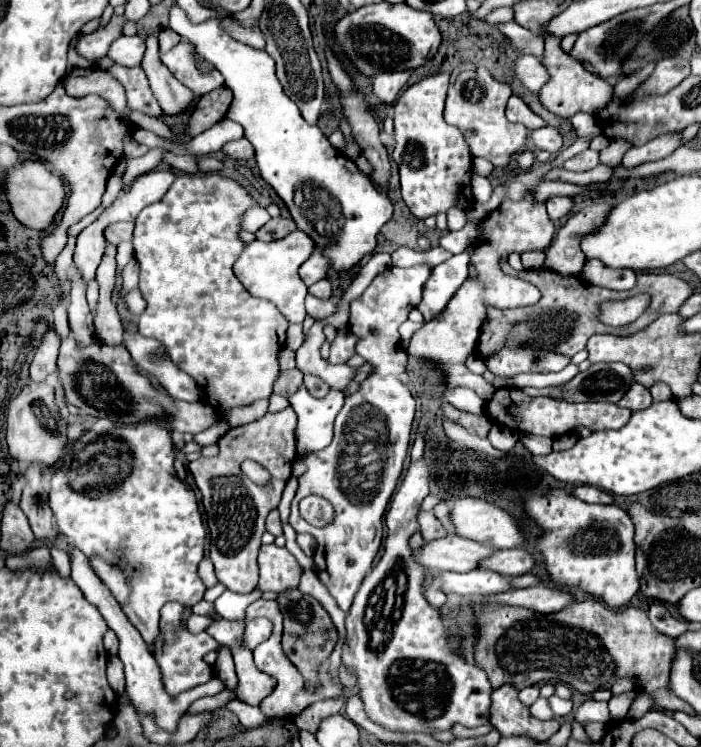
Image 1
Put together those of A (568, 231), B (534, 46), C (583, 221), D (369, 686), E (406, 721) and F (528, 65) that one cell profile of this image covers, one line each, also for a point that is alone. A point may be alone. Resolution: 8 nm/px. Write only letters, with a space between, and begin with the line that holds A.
A C
B
D E
F

